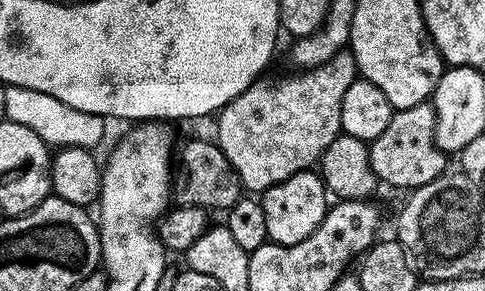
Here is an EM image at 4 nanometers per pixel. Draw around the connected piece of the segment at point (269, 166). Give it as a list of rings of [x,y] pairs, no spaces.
[[[346,50],[335,54],[326,64],[317,68],[298,71],[297,76],[289,76],[286,80],[277,80],[274,84],[258,82],[252,84],[243,94],[239,94],[226,107],[221,109],[217,120],[217,136],[215,142],[227,154],[227,162],[239,174],[242,189],[253,194],[263,194],[271,186],[291,178],[291,174],[312,169],[320,161],[321,156],[331,146],[331,142],[341,131],[341,107],[343,94],[347,94],[347,86],[358,79],[357,63],[353,61],[353,53]]]

